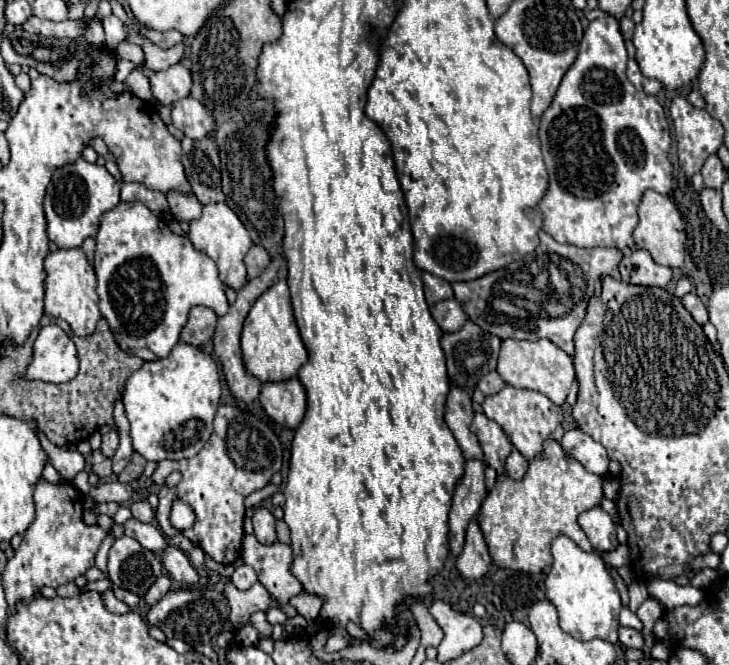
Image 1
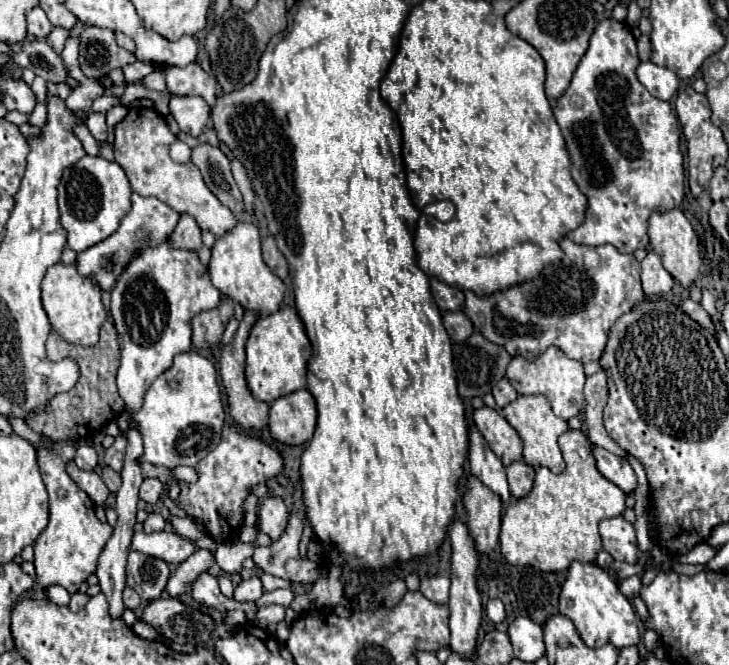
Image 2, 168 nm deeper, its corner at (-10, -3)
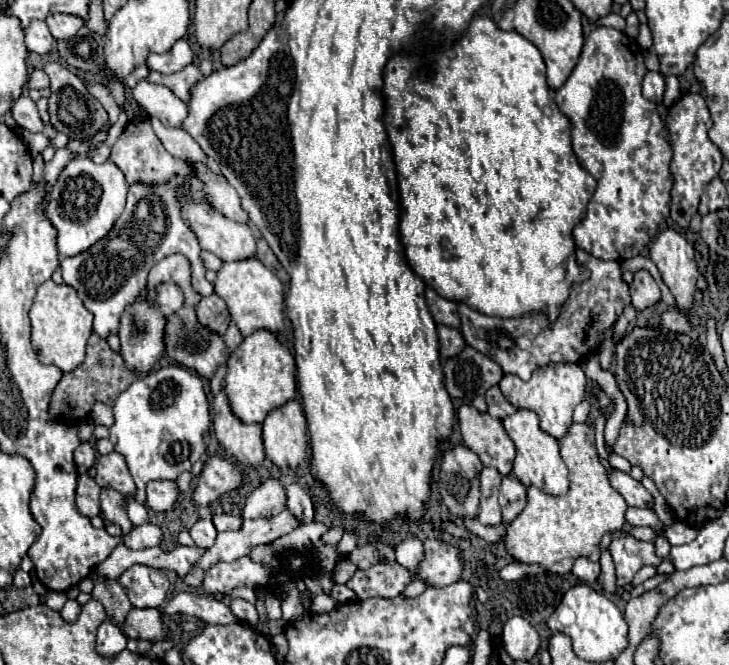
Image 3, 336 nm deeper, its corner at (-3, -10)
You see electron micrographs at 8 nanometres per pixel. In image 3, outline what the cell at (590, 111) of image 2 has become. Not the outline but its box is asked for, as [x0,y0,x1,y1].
[555,26,671,260]

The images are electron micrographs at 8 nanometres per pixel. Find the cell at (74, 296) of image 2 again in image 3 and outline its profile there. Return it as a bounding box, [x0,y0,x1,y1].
[29,280,93,372]

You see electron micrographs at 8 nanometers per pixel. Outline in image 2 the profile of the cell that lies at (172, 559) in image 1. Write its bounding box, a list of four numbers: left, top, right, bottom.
[192,571,242,611]

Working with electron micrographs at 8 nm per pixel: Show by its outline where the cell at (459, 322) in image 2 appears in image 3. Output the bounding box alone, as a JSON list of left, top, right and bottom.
[437,324,465,360]

